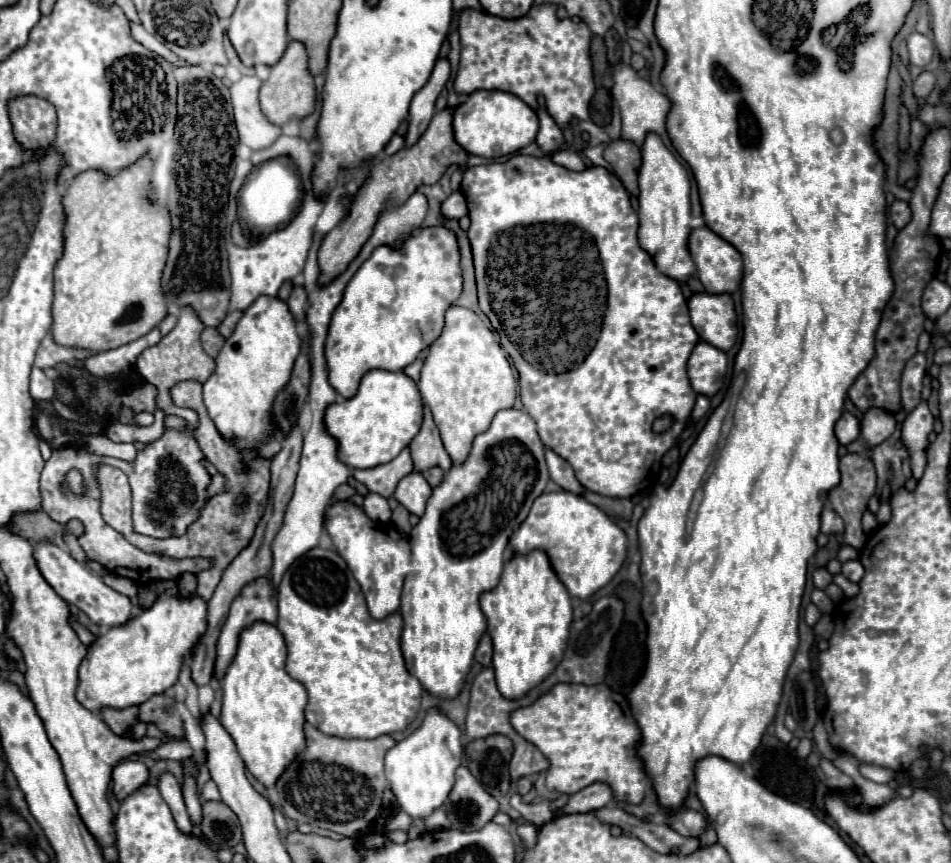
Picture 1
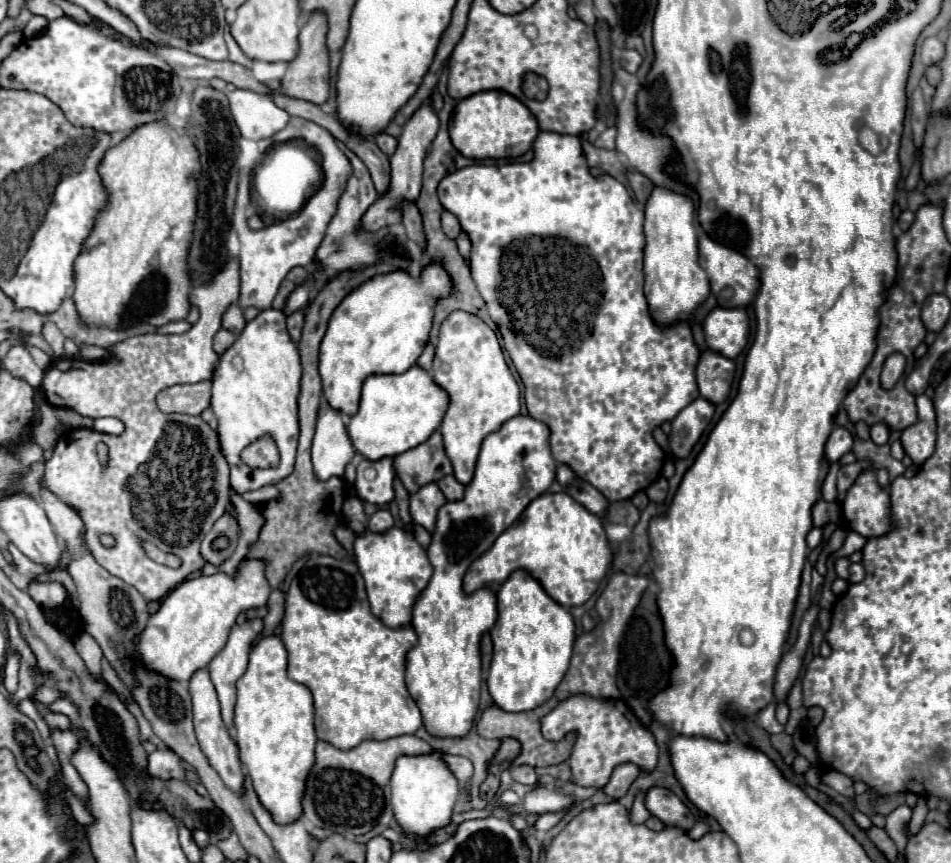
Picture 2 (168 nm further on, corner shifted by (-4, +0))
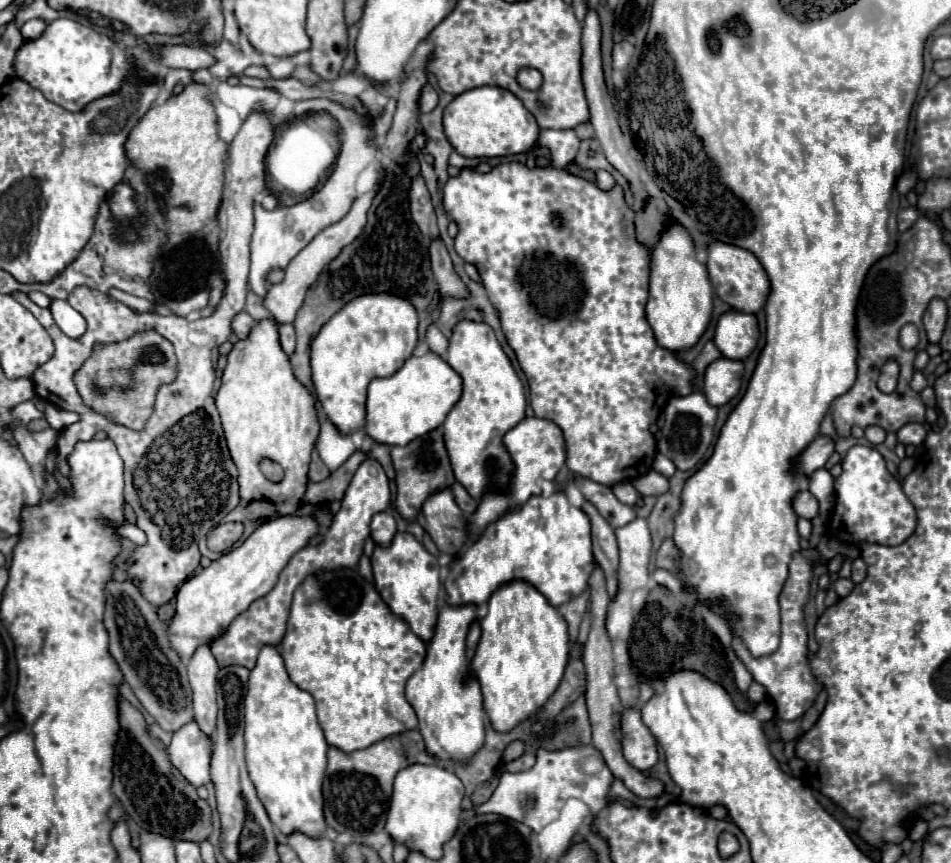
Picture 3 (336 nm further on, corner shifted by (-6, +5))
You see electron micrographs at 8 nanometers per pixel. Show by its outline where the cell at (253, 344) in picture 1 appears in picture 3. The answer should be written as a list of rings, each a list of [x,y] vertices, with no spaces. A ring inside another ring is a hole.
[[[263,320],[255,324],[247,340],[239,340],[227,356],[221,388],[217,392],[217,410],[225,430],[231,458],[239,470],[241,504],[231,510],[223,522],[241,522],[245,532],[239,544],[261,524],[279,516],[295,514],[305,498],[309,484],[311,452],[319,438],[319,416],[315,398],[291,372],[289,356],[279,344],[277,324]],[[261,460],[273,460],[285,470],[281,482],[269,482],[259,470]],[[271,504],[271,506],[263,506]]]

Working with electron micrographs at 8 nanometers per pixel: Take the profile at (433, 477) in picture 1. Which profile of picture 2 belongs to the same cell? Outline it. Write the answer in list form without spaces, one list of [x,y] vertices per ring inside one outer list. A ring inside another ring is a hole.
[[[445,475],[443,479],[437,481],[437,487],[443,491],[443,495],[449,499],[449,501],[455,501],[457,497],[461,497],[463,493],[463,485],[453,477],[453,475]]]

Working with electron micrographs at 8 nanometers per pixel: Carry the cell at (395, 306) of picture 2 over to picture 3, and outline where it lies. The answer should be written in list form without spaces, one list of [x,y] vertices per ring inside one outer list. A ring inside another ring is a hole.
[[[357,296],[343,308],[343,312],[337,312],[317,334],[317,338],[311,342],[311,380],[315,388],[315,396],[321,402],[321,408],[329,422],[335,424],[335,428],[345,436],[355,430],[363,430],[365,426],[365,400],[367,400],[367,386],[373,378],[387,378],[395,374],[403,362],[413,354],[413,348],[417,344],[417,324],[419,314],[407,300],[397,296]]]

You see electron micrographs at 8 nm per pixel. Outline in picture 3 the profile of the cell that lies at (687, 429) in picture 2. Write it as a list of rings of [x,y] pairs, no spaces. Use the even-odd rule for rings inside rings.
[[[693,392],[689,396],[673,396],[663,412],[665,412],[665,426],[661,430],[661,440],[657,444],[657,450],[663,456],[667,456],[677,466],[677,470],[695,468],[713,442],[717,408],[711,406],[701,392]]]

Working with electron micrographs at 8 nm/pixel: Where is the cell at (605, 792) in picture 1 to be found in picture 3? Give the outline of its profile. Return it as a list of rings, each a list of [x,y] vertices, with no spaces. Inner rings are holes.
[[[633,706],[623,712],[621,718],[621,744],[623,744],[623,756],[625,760],[641,770],[647,772],[657,762],[657,740],[653,738],[651,730],[641,722],[639,706]]]

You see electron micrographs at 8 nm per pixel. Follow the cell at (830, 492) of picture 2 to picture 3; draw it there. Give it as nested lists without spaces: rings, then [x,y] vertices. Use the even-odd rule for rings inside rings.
[[[821,468],[821,470],[815,470],[811,476],[809,476],[809,492],[817,498],[819,506],[821,506],[821,516],[829,516],[829,510],[833,508],[833,476]]]

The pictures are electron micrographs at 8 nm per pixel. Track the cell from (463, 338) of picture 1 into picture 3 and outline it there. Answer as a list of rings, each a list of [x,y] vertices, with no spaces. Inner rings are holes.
[[[459,322],[447,350],[449,366],[463,378],[463,396],[443,422],[445,446],[457,482],[481,500],[487,492],[507,492],[515,464],[503,444],[503,436],[525,418],[525,388],[513,370],[511,360],[485,322]]]

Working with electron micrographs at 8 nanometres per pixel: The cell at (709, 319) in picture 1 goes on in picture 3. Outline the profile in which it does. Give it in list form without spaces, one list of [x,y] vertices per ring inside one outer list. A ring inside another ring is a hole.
[[[725,312],[715,328],[715,346],[729,360],[747,360],[759,342],[759,326],[753,314]]]

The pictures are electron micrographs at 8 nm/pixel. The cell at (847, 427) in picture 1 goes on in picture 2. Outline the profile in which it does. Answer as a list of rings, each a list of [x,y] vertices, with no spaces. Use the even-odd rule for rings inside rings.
[[[835,427],[833,433],[829,435],[827,445],[825,445],[825,459],[833,463],[841,455],[851,451],[851,447],[853,447],[853,435],[845,427]]]

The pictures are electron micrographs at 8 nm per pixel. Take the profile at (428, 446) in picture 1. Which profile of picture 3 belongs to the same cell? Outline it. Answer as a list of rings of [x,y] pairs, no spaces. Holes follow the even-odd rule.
[[[435,428],[429,434],[415,438],[407,446],[391,446],[391,458],[395,468],[395,484],[397,484],[397,496],[395,496],[395,510],[401,514],[403,520],[413,522],[423,506],[423,502],[439,492],[449,488],[455,482],[449,456],[443,444],[443,430]]]

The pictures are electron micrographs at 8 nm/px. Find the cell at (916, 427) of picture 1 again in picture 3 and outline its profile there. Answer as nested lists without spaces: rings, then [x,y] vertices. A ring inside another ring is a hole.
[[[905,424],[897,430],[897,442],[901,444],[913,444],[919,446],[925,440],[925,428],[921,424]]]

